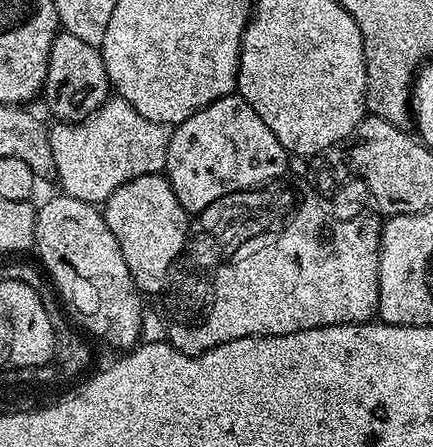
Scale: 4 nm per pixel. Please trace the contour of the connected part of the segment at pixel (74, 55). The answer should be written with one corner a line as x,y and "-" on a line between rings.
60,31
59,35
53,38
53,46
49,50
47,77
43,79
41,93
42,99
47,99
47,108
55,115
54,119
59,122
78,124
79,121
89,118
96,112
109,99
112,92
113,85
105,70
102,51
94,44
81,42
81,38
76,38
73,34

